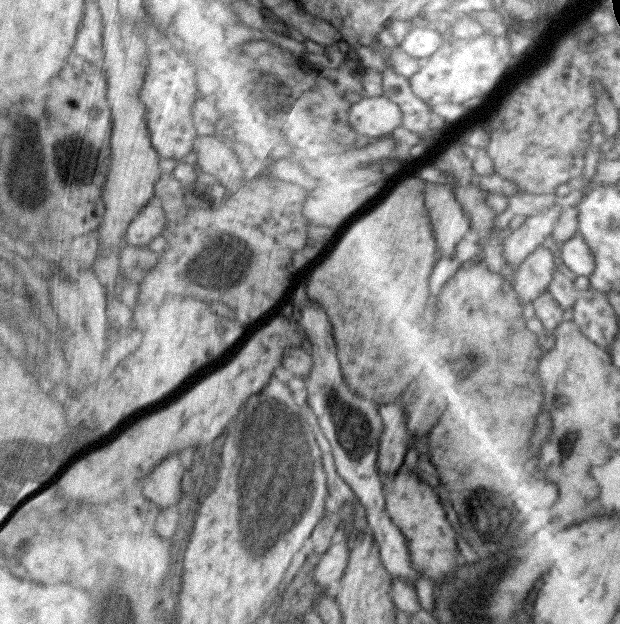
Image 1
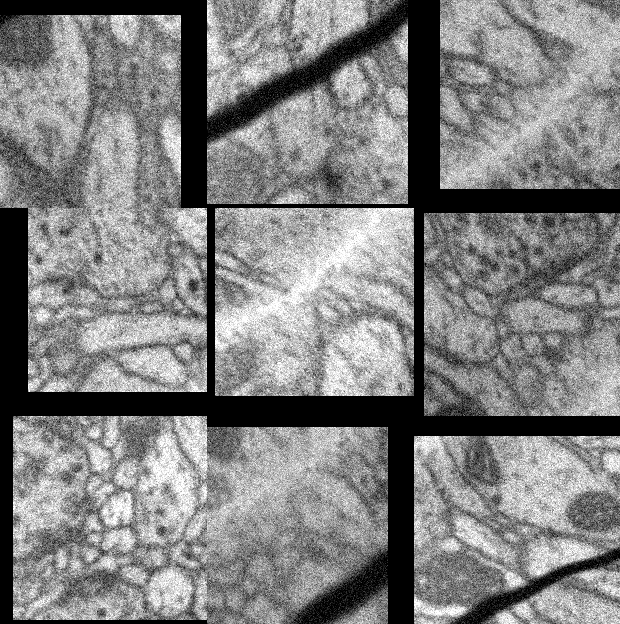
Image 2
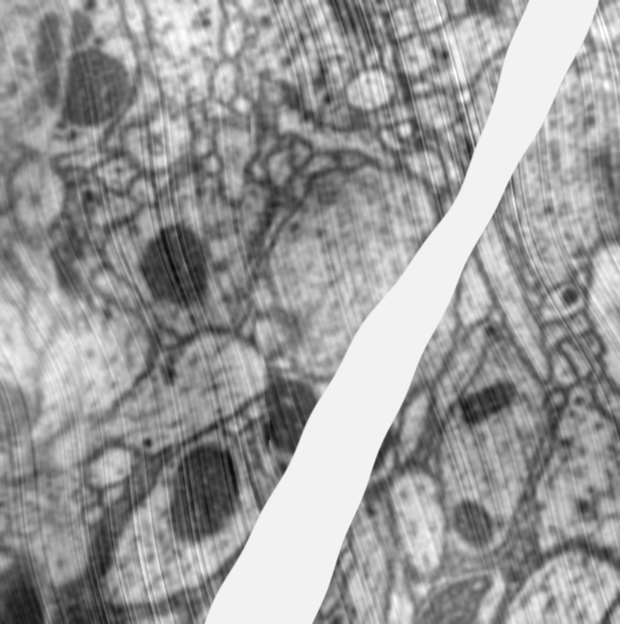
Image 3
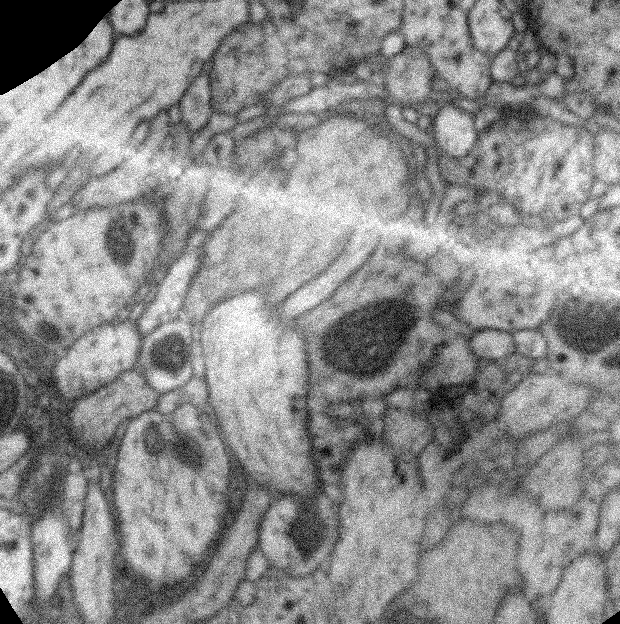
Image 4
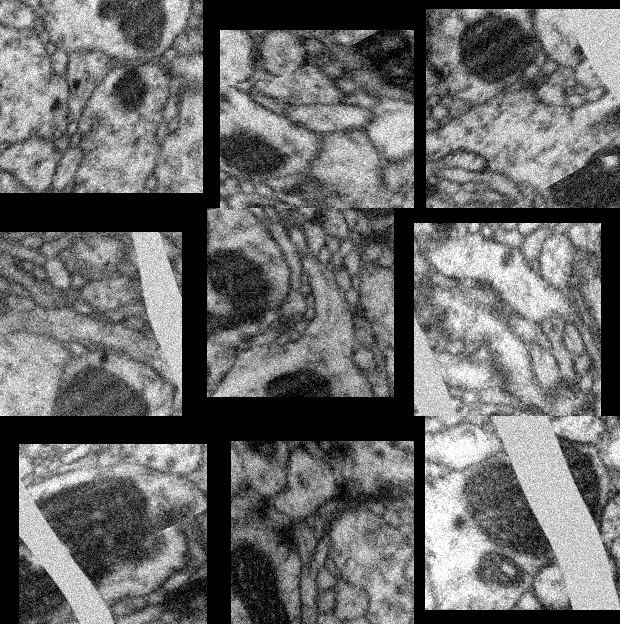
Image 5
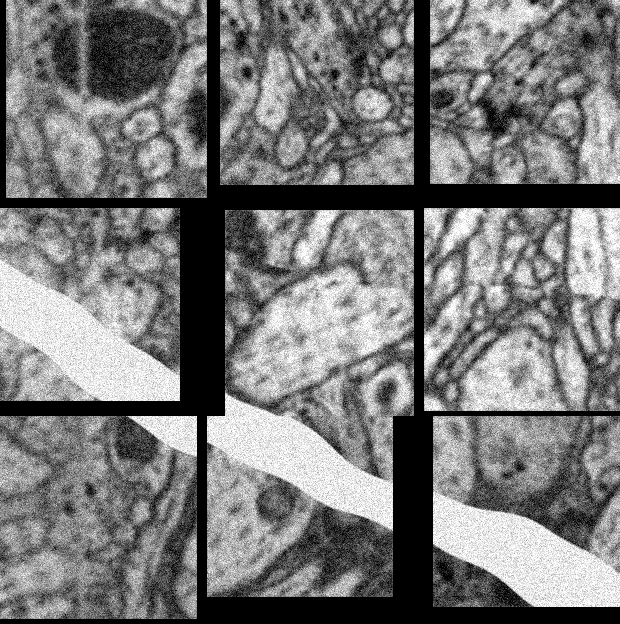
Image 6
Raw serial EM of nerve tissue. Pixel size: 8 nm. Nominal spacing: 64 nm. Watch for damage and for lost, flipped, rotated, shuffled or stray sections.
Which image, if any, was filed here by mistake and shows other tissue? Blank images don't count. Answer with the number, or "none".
5

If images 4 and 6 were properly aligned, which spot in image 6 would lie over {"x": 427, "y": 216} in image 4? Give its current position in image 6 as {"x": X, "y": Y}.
{"x": 331, "y": 149}

